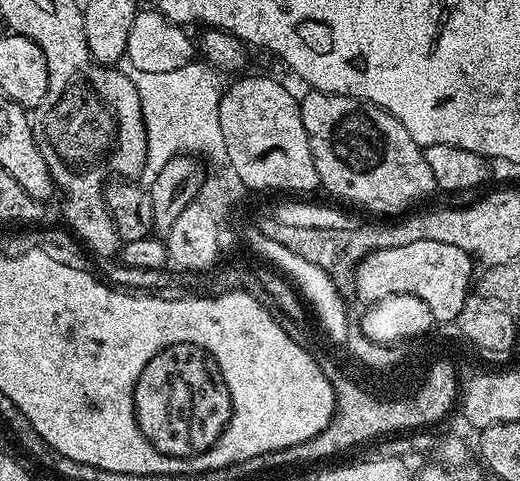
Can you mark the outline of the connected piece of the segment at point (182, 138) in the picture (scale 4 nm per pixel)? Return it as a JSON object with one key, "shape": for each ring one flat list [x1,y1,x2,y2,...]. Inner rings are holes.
{"shape":[[190,62,177,71,153,74,153,80,149,80,149,84,153,84,153,88,149,88,149,108,141,108,141,112,148,136,146,169,156,174,180,152,203,149,210,164,206,165,206,176,199,187,197,200,217,219,223,220,232,206,247,194,247,189,242,180,232,174,230,155,223,138,219,102,224,87,220,79,220,73,204,62]]}

